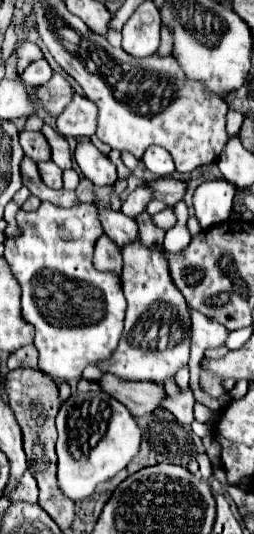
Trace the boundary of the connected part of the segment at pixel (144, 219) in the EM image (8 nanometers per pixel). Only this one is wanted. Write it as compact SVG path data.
M147 212L139 214L135 220L137 220L137 224L139 224L139 236L141 236L141 240L143 240L147 246L157 246L157 248L159 248L159 246L163 244L165 232L161 232L157 226L153 226L151 216L149 216Z

